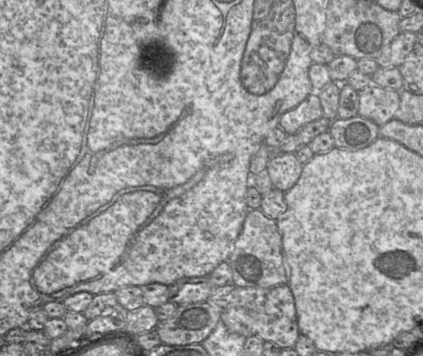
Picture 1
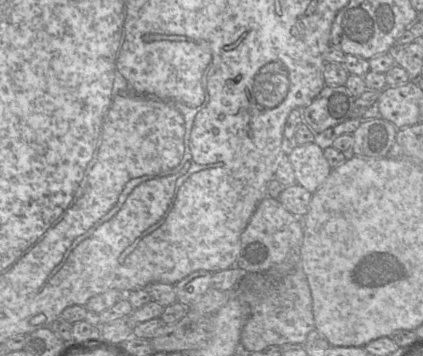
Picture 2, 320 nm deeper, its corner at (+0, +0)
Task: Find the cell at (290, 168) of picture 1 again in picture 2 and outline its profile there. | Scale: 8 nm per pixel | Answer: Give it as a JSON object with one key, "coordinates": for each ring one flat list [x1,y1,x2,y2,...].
{"coordinates":[[314,142,305,145,291,144,287,149,287,154,296,178,296,184,304,187,311,194,313,194,322,185,332,170,323,154,323,148,325,145,330,144]]}

